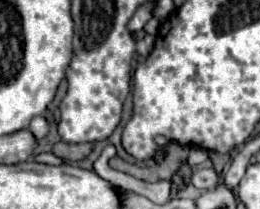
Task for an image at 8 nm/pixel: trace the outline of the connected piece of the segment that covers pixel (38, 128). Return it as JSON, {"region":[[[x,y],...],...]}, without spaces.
{"region":[[[34,117],[34,119],[30,121],[30,131],[32,131],[32,135],[34,135],[36,139],[42,139],[42,137],[48,133],[48,123],[46,123],[46,119],[44,119],[44,117]]]}

